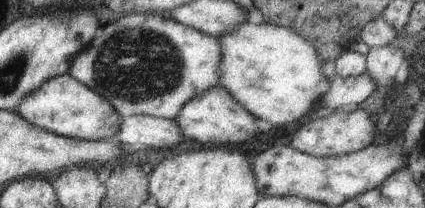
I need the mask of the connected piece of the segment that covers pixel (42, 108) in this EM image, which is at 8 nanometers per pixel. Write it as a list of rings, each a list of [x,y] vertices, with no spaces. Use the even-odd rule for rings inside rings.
[[[69,73],[52,77],[36,91],[24,97],[16,109],[26,121],[46,131],[78,140],[98,141],[115,139],[124,116],[112,107],[103,96],[88,85],[76,81]]]

